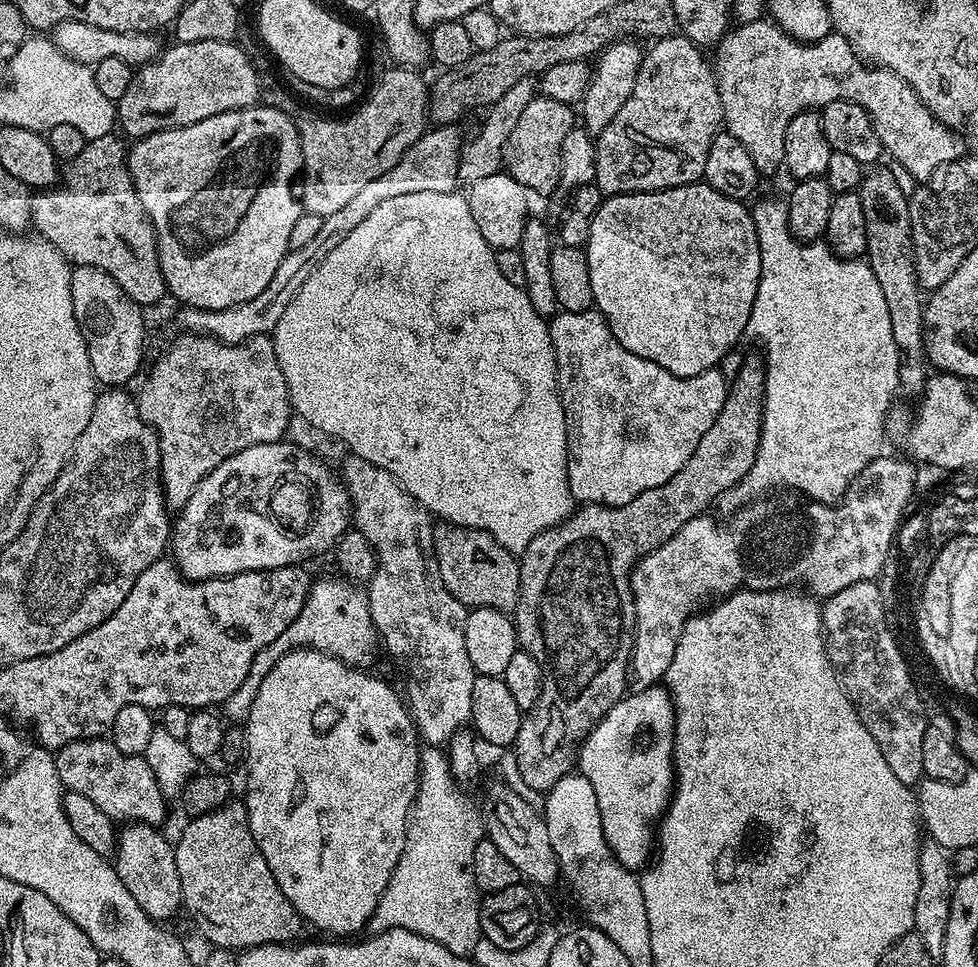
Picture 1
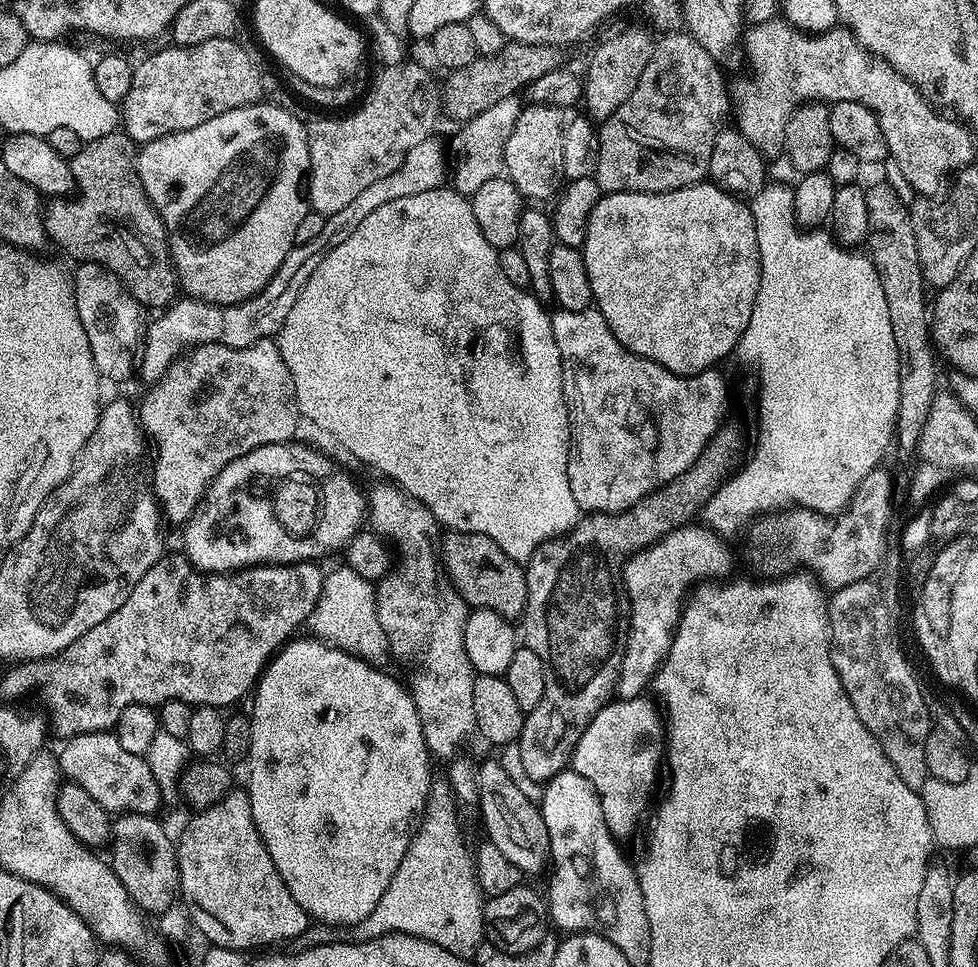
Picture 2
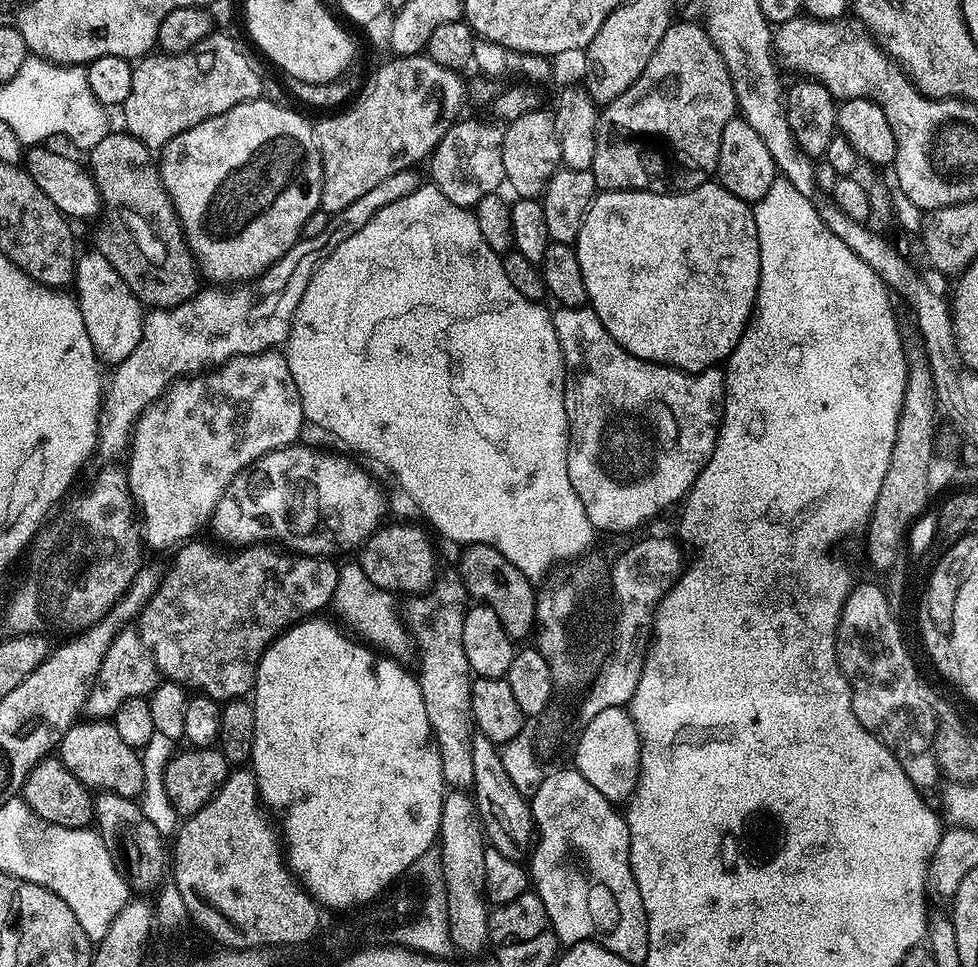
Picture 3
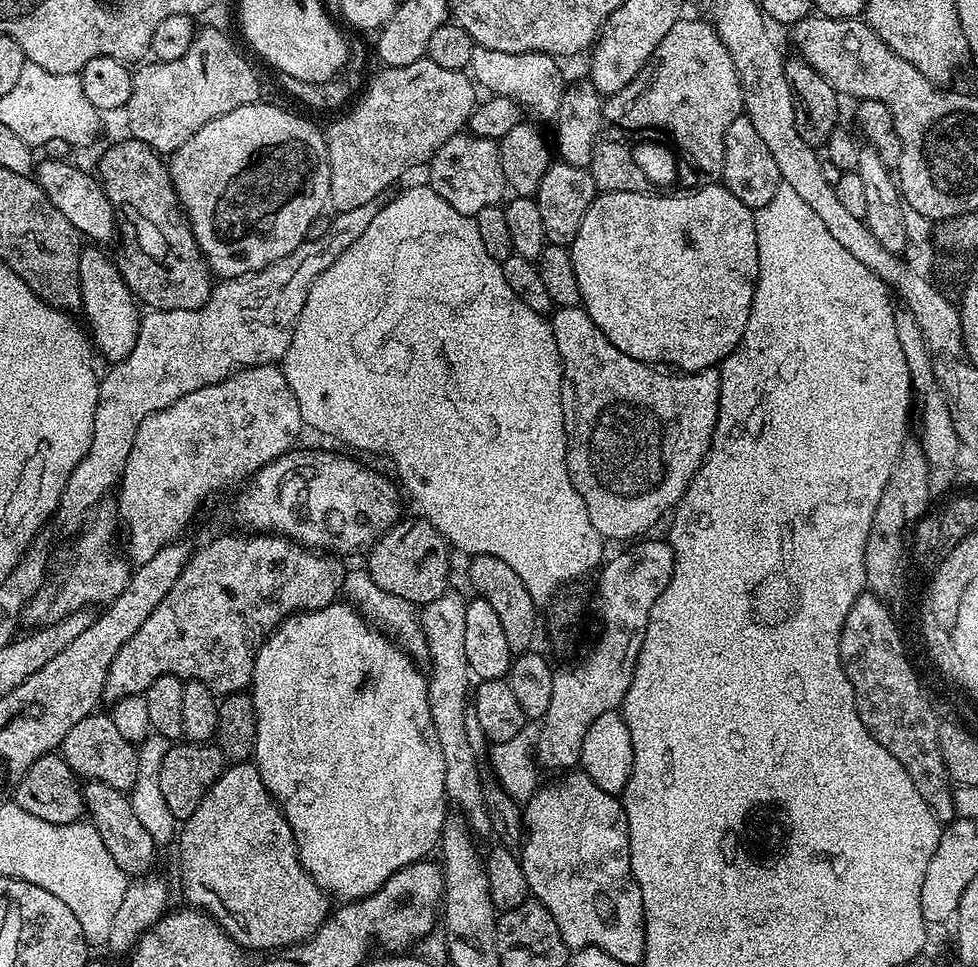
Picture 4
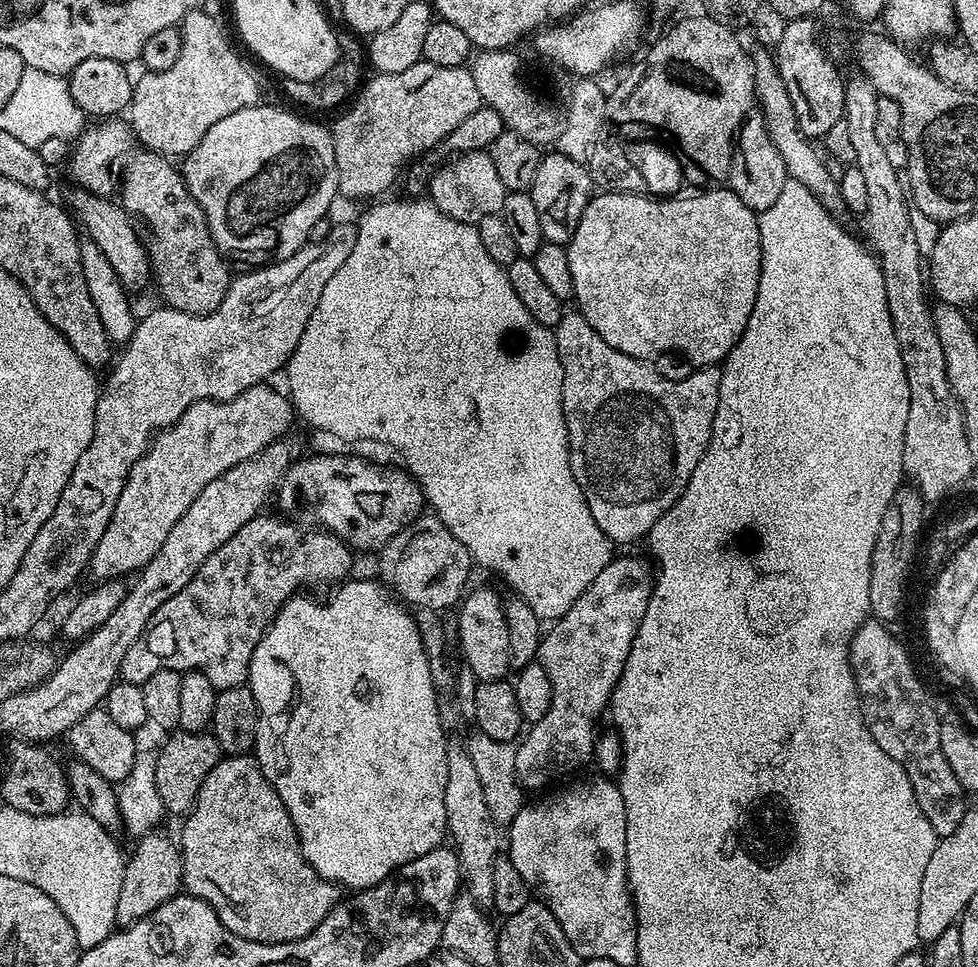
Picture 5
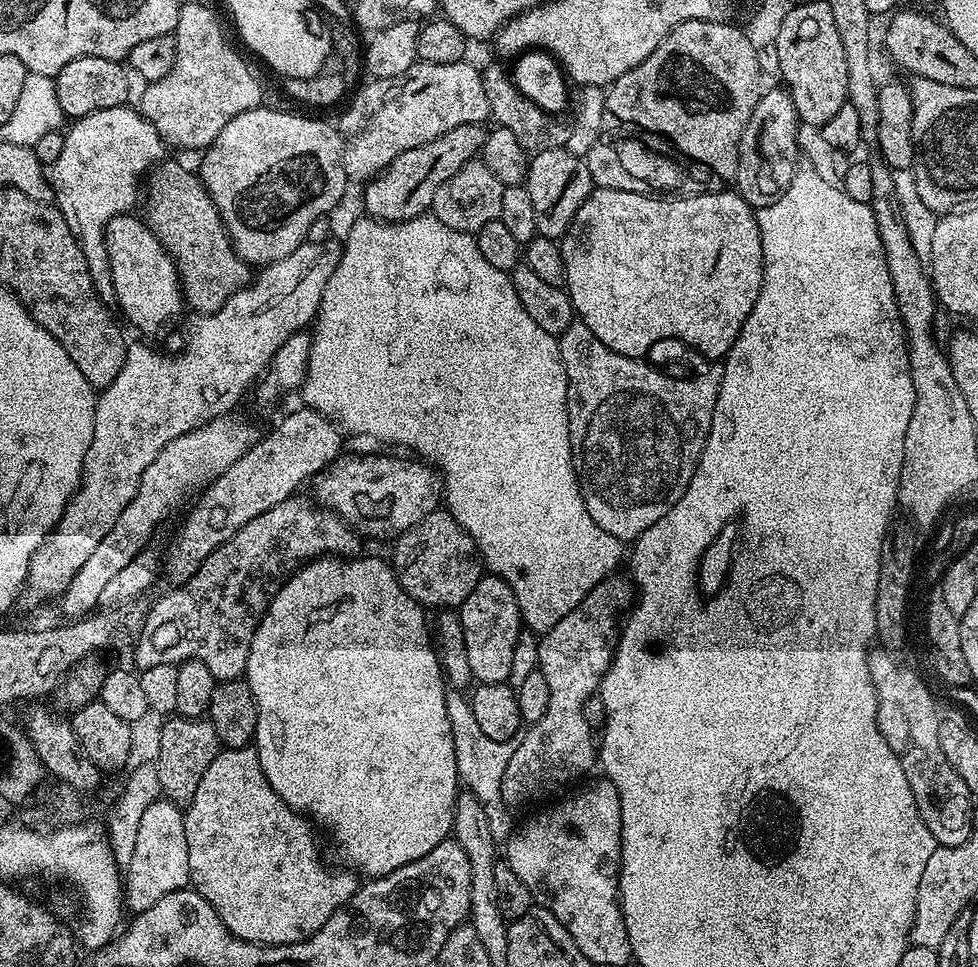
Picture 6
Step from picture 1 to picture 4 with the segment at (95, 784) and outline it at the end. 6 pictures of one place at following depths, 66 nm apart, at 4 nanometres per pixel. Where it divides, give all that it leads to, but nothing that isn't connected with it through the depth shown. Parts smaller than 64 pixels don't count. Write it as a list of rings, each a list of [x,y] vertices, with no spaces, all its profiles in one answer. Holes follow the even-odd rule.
[[[93,714],[82,718],[66,734],[62,745],[65,762],[85,781],[97,780],[114,786],[114,790],[127,793],[136,784],[138,778],[138,748],[135,743],[122,738],[121,732],[114,727],[111,715]]]

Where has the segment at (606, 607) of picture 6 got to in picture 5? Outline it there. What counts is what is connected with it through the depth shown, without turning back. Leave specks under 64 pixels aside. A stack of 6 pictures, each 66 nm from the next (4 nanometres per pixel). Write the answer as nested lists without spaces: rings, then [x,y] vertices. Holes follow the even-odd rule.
[[[617,555],[586,586],[584,593],[562,614],[560,619],[551,625],[552,628],[543,633],[538,662],[550,674],[550,686],[552,697],[550,698],[550,710],[546,710],[546,718],[542,718],[537,724],[527,729],[522,742],[516,744],[516,781],[525,790],[531,788],[544,788],[571,772],[576,772],[584,763],[591,761],[594,756],[594,733],[597,731],[595,720],[599,718],[600,711],[609,707],[612,691],[620,680],[622,670],[626,666],[626,658],[632,649],[634,638],[638,634],[638,626],[646,614],[646,606],[650,602],[652,593],[652,581],[654,568],[647,559],[639,560],[636,556]]]

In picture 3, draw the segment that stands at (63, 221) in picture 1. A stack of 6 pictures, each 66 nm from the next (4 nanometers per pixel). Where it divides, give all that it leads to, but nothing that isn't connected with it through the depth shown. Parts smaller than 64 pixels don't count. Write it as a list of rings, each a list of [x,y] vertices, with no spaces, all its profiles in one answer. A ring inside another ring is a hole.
[[[119,131],[108,133],[86,156],[102,209],[94,248],[122,274],[126,286],[130,286],[141,304],[152,310],[173,308],[196,295],[198,265],[160,180],[153,153],[128,131]]]

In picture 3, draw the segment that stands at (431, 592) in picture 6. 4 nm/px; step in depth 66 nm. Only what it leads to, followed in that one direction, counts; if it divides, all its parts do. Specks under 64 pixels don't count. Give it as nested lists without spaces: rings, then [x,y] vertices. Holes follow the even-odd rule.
[[[392,524],[389,528],[377,528],[372,537],[360,545],[358,563],[366,578],[374,582],[374,586],[393,594],[423,594],[433,587],[437,579],[436,552],[427,534],[412,524]]]

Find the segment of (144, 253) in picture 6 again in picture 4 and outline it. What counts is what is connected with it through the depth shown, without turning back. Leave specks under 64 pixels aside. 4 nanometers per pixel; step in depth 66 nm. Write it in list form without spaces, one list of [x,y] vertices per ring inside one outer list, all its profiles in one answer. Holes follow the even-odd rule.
[[[41,159],[35,165],[34,179],[40,185],[41,190],[50,198],[50,202],[54,202],[54,206],[58,206],[58,210],[62,210],[62,214],[66,214],[66,218],[76,227],[76,231],[81,237],[90,239],[92,242],[100,242],[96,240],[108,240],[118,232],[116,222],[116,211],[112,209],[110,198],[106,198],[104,187],[100,184],[99,179],[95,175],[92,176],[88,172],[83,172],[72,160],[49,160]]]

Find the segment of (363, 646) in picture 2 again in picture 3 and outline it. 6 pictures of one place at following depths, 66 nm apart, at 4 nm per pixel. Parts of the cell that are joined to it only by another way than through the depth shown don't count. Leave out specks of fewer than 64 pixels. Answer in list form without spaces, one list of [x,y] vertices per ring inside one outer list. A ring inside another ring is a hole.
[[[341,563],[339,569],[338,584],[331,602],[331,607],[336,608],[337,618],[335,617],[335,619],[349,633],[357,632],[357,634],[352,634],[355,634],[363,643],[375,649],[377,653],[401,662],[408,662],[411,656],[413,659],[414,645],[412,636],[409,635],[401,615],[398,613],[397,597],[391,592],[374,586],[374,582],[370,582],[370,578],[366,578],[366,574],[360,568],[359,563]]]

